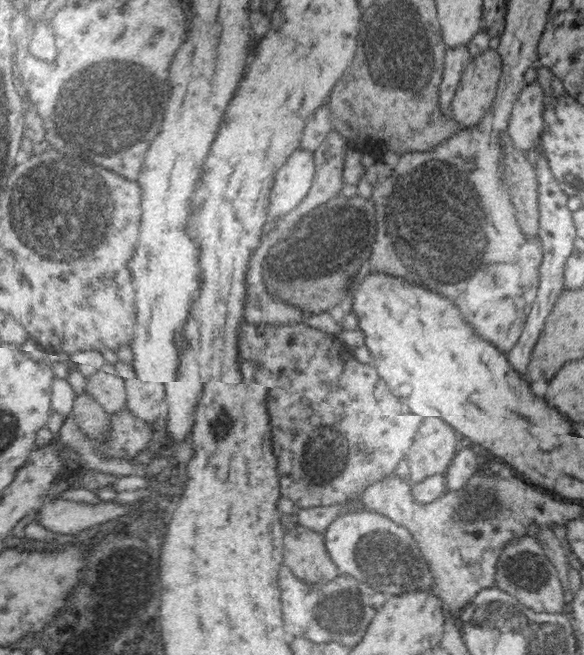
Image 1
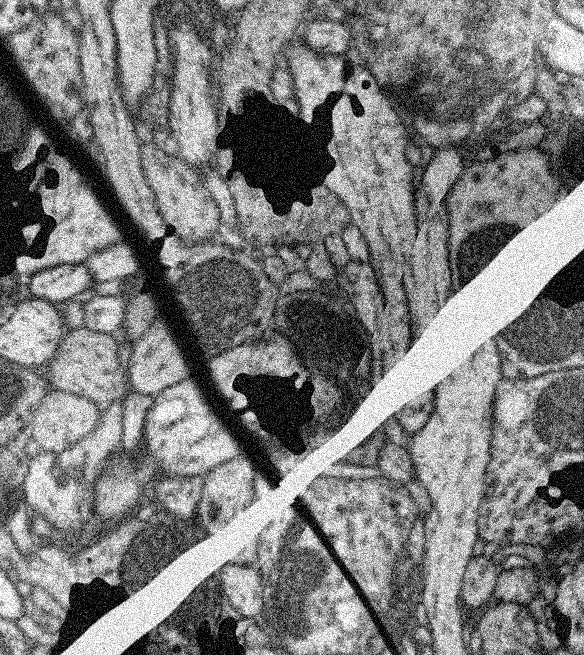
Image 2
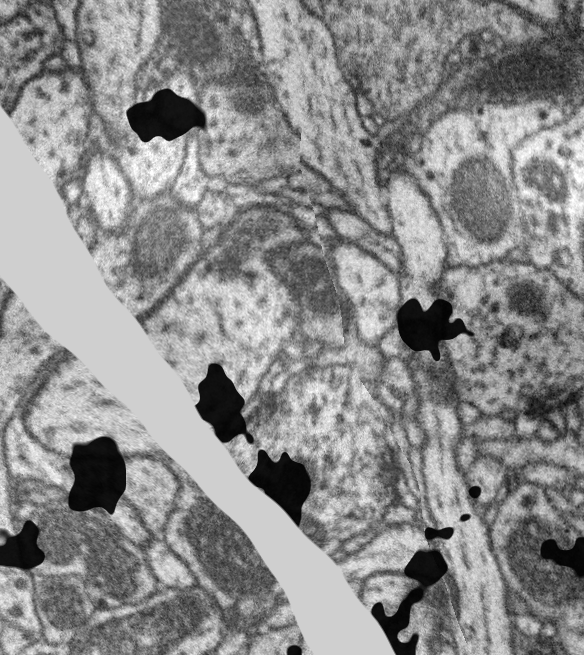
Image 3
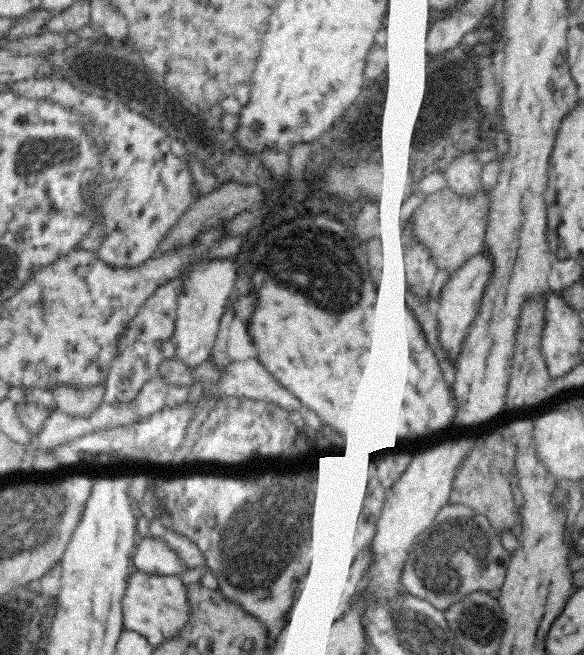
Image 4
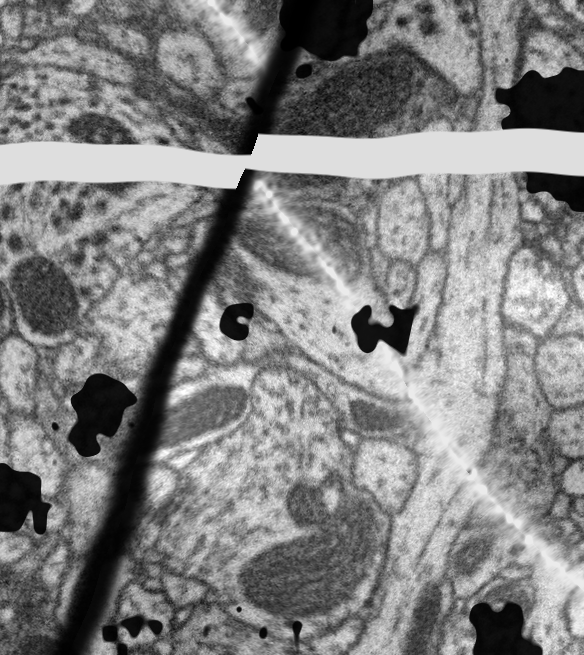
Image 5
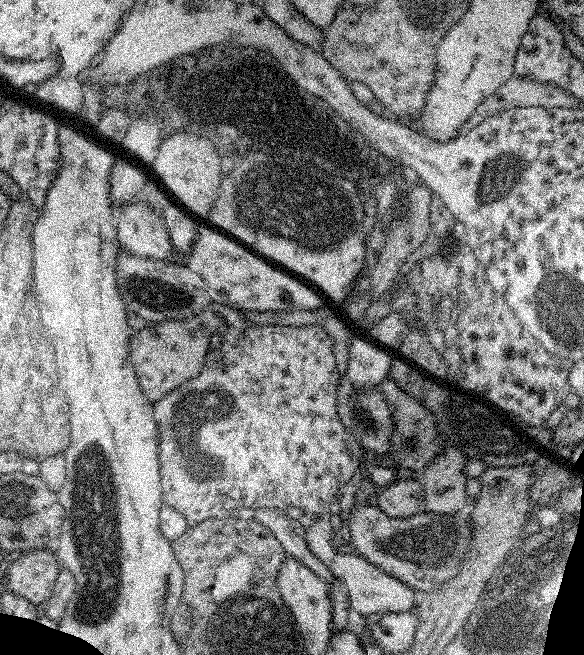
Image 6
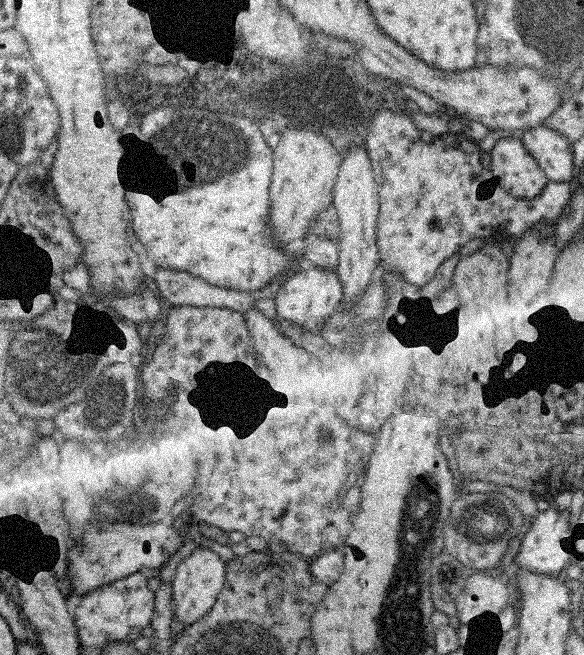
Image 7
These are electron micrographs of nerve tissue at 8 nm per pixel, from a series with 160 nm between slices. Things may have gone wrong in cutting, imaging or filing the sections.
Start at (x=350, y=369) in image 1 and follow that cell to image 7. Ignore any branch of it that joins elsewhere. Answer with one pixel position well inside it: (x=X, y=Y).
(x=273, y=460)

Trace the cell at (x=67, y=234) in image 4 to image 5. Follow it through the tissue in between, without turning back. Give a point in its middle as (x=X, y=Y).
(x=50, y=186)

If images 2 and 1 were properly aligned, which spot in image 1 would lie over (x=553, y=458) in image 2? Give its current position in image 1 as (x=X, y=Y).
(x=76, y=256)

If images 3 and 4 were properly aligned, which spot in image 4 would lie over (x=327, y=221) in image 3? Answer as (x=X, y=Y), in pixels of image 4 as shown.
(x=265, y=220)

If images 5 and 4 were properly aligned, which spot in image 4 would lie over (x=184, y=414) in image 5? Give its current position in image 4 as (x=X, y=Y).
(x=143, y=448)

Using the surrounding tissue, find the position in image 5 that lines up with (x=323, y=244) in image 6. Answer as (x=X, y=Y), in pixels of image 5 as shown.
(x=258, y=253)

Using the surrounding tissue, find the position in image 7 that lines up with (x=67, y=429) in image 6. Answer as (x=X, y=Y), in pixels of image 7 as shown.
(x=454, y=444)

